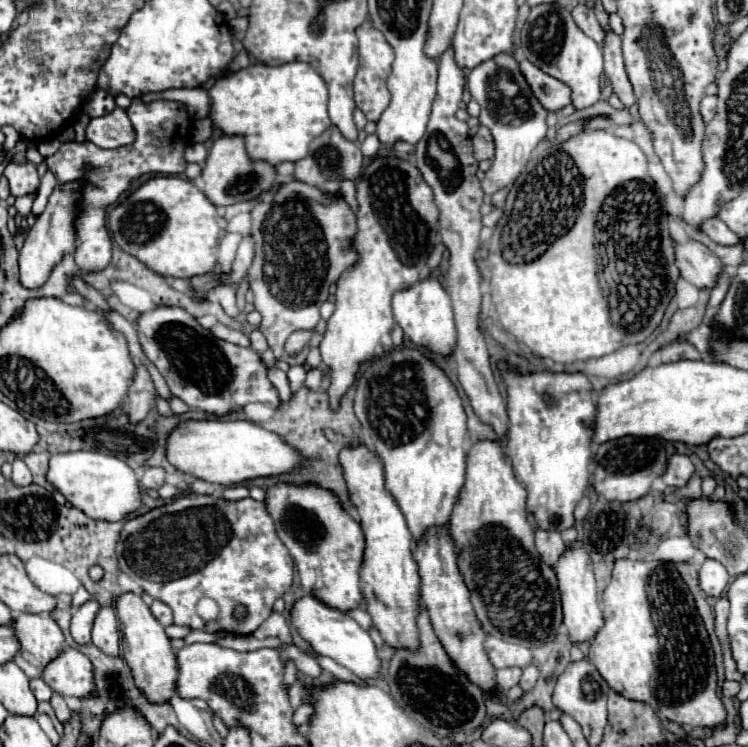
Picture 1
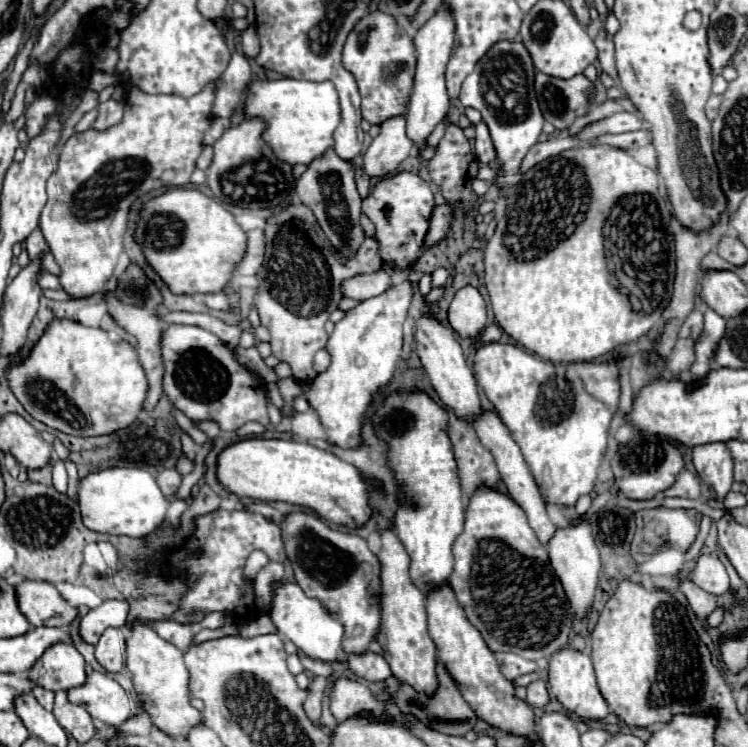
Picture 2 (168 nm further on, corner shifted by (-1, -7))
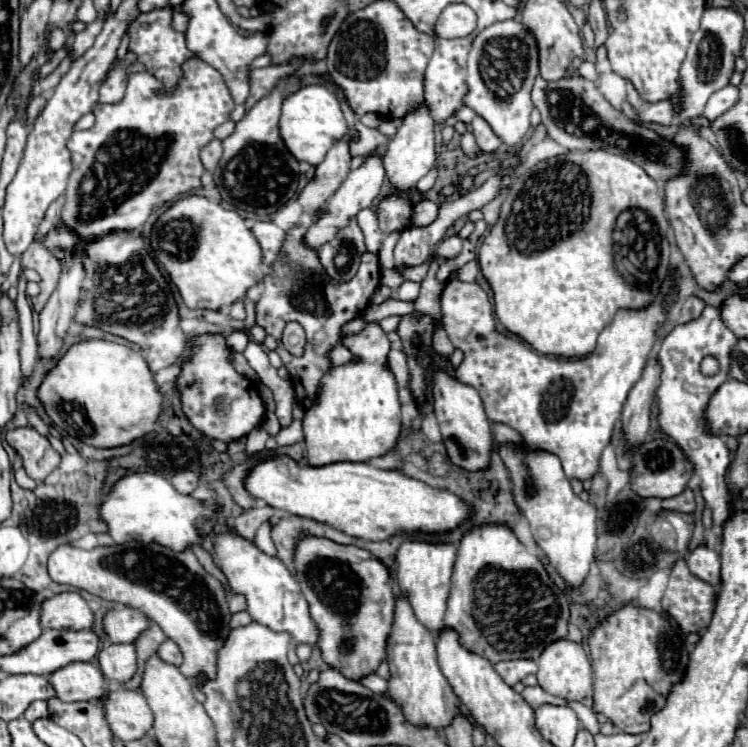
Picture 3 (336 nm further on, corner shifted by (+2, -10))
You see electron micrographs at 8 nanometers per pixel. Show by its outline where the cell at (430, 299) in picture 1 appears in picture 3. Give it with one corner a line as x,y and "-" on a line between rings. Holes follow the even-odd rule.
434,368
432,398
434,398
434,412
436,412
436,418
440,424
442,440
448,448
450,462
468,472
486,468
490,462
492,432
490,432
490,422
484,414
484,406
482,406
482,398
478,394
478,390
474,390
472,386
450,376
446,370

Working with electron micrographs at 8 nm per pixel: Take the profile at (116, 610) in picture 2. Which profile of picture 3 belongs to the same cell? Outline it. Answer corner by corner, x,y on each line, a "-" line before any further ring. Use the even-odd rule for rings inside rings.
124,606
120,610
110,610
102,618
104,632
110,638
110,642
134,642
142,630
148,626
146,614
142,610

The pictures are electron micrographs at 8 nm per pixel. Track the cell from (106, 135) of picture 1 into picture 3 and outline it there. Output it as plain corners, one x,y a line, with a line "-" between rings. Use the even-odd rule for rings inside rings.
126,54
126,60
124,64
120,66
114,66
108,74
108,80
102,84
100,88
100,104
118,104
124,96
124,90
126,90
126,80
128,80
128,66
134,62
134,54

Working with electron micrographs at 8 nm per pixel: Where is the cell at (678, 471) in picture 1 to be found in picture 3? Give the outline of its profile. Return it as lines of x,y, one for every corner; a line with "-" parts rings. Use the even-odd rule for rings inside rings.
684,488
682,494
662,500
662,508
676,510
676,512
692,512
694,510
694,492
690,488

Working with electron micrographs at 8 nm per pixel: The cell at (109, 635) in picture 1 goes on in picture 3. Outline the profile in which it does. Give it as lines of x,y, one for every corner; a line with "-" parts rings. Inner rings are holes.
108,644
98,652
98,664
102,674
114,682
124,684
136,672
136,652
132,644

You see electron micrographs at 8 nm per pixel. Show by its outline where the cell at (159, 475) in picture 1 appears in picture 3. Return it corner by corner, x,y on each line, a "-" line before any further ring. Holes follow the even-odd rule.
178,470
178,472
172,472
170,475
170,482
172,486
180,492
180,494
190,494
194,488
196,488
196,482
198,482
198,474
194,474
192,470

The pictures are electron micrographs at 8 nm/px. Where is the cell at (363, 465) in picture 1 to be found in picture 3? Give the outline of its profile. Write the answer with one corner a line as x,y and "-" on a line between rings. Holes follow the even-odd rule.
406,596
396,598
394,606
394,622
388,634
388,664
390,664
390,682
388,682
388,696
402,706
408,722
418,722
418,726
434,726
442,728
450,718
454,718
454,710
460,710
460,700
452,692
448,680
438,668
436,662
436,634
422,626

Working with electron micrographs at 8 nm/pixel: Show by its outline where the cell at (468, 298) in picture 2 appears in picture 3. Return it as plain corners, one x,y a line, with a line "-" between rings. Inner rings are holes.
454,274
448,278
446,288
442,292
442,324
450,338
450,342
464,352
464,360
456,370
456,378
460,382
466,382
474,386
484,402
486,416
492,422
502,422
512,426
516,432
520,432
522,442
528,450
544,450
550,454
556,454
562,462
562,468
568,476
568,480
590,480
598,470
598,460
604,450
604,446
610,442
614,426
620,418
622,406
628,398
630,388
640,378
644,364
654,350
656,344
656,332
662,330
666,320
666,310
654,302
646,310
620,310
612,324
602,330
598,336
598,346
592,354
578,360
564,360
554,356
542,356
536,354
526,342
514,336
502,336
496,332
494,326
494,312
492,304
486,296
486,292
478,284
460,282
454,278

